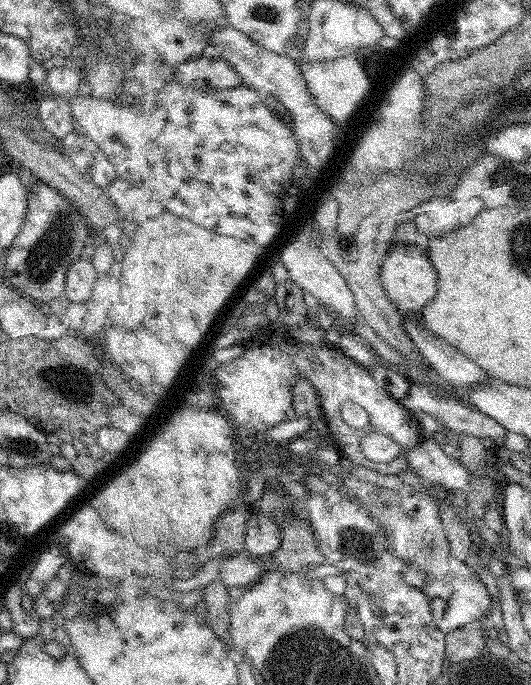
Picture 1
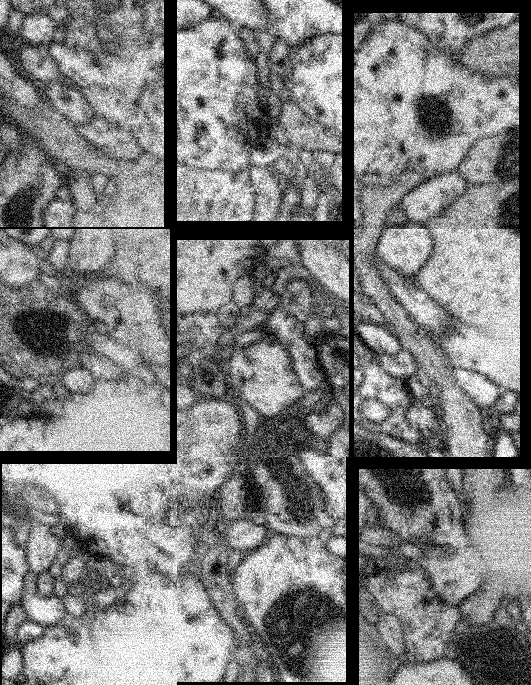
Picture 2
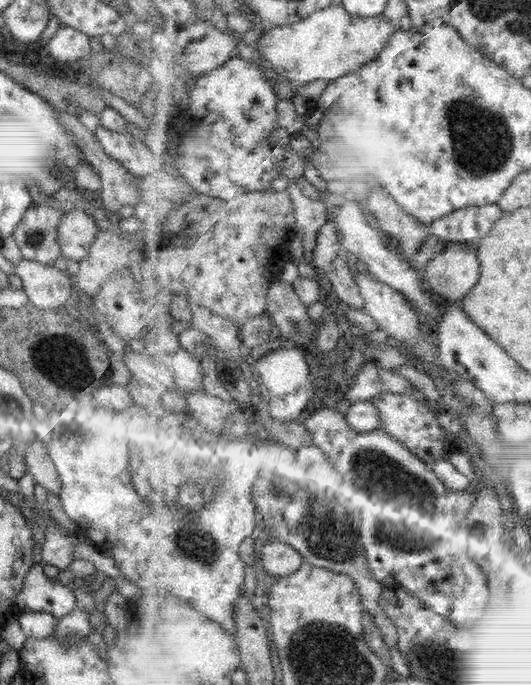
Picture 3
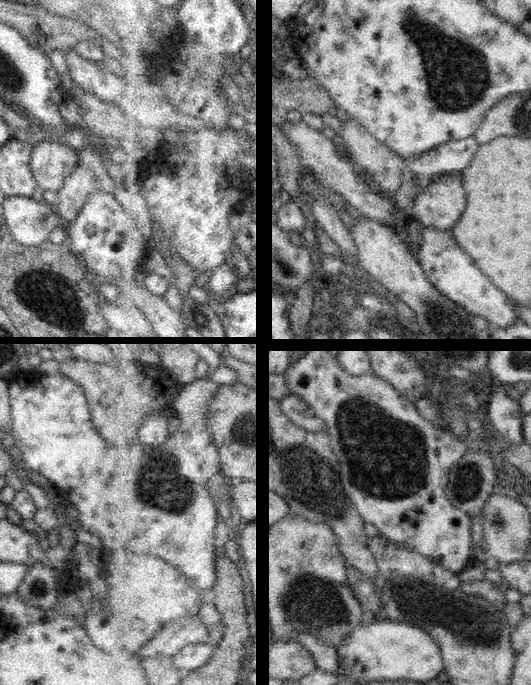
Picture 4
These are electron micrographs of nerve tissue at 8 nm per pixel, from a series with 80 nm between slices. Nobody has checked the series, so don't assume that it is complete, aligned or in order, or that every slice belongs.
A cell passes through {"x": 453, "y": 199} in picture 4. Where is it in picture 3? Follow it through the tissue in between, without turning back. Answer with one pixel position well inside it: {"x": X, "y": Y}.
{"x": 454, "y": 274}

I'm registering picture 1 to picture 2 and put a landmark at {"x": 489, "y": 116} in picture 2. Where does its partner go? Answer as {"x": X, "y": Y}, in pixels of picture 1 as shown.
{"x": 477, "y": 145}

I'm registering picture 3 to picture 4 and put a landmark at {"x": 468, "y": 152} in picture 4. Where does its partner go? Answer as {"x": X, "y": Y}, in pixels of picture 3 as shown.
{"x": 489, "y": 222}

